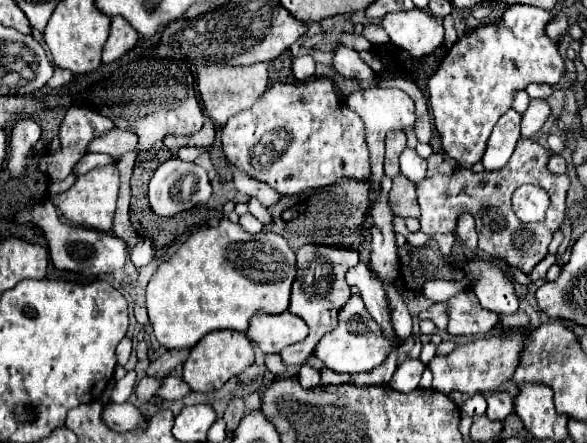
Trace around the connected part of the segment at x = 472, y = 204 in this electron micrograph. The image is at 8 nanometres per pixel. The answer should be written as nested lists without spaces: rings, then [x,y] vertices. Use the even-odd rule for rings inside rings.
[[[519,140],[509,162],[495,172],[475,174],[469,168],[459,168],[451,176],[433,174],[417,186],[417,196],[421,204],[421,232],[433,236],[437,232],[453,232],[457,220],[463,212],[469,212],[475,218],[479,232],[479,248],[491,254],[493,258],[503,260],[509,266],[519,268],[521,272],[531,272],[547,254],[547,246],[553,238],[553,232],[559,230],[565,216],[565,194],[569,188],[569,178],[555,176],[547,172],[549,152],[533,140]],[[523,184],[535,184],[549,192],[551,208],[547,218],[541,224],[521,224],[511,210],[511,194]]]

